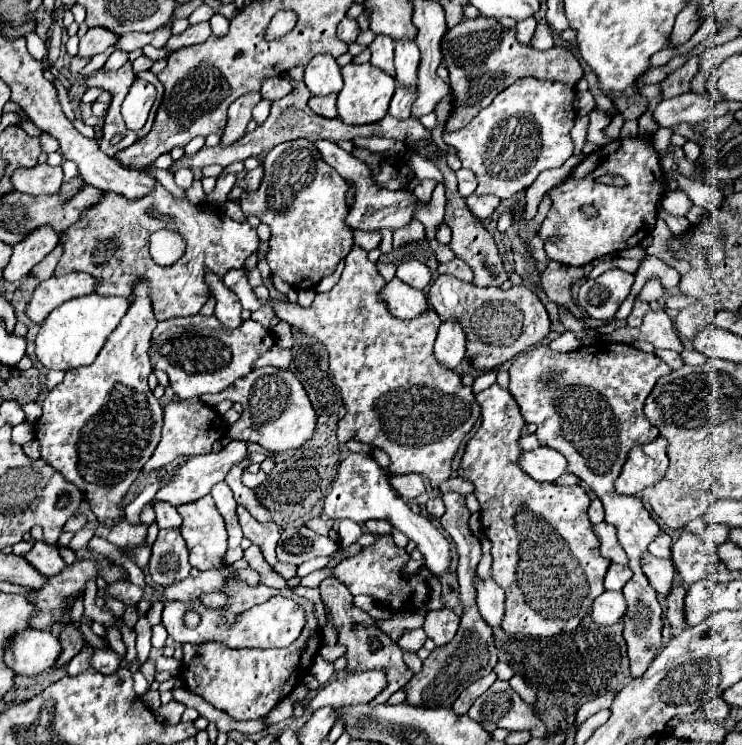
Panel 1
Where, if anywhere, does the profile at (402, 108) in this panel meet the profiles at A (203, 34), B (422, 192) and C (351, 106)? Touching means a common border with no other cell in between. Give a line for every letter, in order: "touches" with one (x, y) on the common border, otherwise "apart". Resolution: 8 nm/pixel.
A: apart
B: apart
C: touches (391, 98)

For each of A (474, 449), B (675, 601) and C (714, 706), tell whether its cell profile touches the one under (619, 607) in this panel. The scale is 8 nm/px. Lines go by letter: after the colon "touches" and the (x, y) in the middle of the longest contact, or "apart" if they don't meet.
A: touches (593, 601)
B: apart
C: apart

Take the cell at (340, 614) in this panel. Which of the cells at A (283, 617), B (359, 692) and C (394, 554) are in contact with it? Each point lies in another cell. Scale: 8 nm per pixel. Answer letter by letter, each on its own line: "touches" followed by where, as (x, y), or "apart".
A: apart
B: touches (378, 670)
C: touches (340, 580)

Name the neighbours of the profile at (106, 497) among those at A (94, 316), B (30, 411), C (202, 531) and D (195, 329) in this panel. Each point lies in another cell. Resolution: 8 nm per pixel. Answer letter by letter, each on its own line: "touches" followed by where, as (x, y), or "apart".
A: touches (103, 344)
B: touches (40, 415)
C: apart
D: touches (150, 345)

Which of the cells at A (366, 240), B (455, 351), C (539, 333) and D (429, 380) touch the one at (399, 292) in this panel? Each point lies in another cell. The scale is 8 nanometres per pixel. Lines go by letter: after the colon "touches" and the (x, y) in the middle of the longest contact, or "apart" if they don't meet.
A: apart
B: apart
C: touches (427, 301)
D: touches (394, 315)

